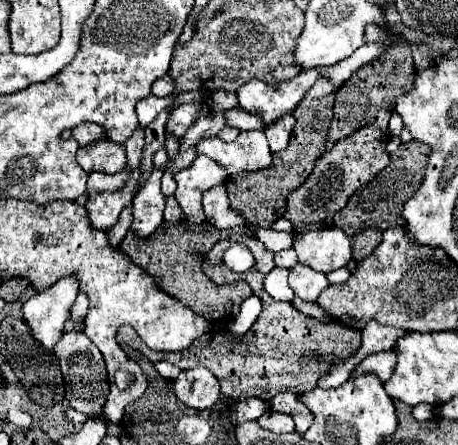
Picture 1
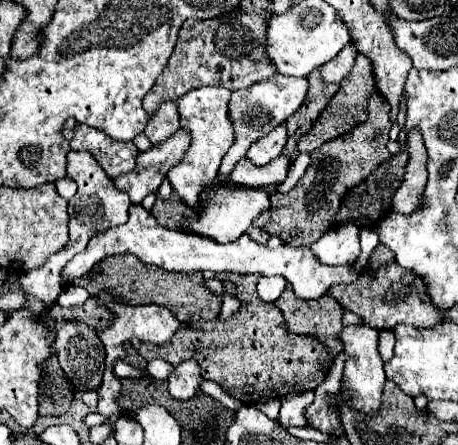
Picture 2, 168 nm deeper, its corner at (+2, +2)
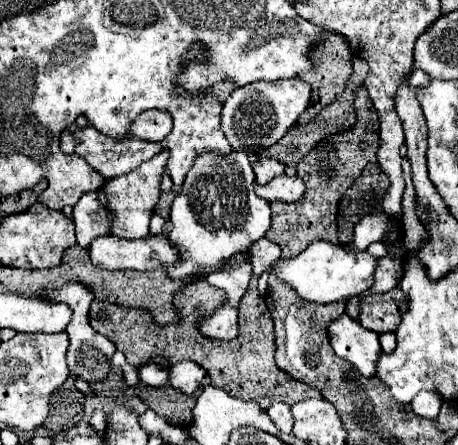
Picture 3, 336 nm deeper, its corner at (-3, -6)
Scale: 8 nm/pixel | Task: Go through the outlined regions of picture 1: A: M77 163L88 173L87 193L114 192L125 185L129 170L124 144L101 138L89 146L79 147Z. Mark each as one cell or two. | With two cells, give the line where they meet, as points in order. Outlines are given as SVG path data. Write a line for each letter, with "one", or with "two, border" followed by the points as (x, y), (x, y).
A: two, border (126, 167), (114, 174), (101, 171), (91, 171), (88, 173)

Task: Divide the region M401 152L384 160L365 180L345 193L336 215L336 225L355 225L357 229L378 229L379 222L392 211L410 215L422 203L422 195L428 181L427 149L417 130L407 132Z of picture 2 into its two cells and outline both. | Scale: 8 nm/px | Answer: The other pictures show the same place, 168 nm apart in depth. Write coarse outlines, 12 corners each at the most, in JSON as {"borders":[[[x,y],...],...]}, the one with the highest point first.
{"borders":[[[417,130],[404,144],[409,162],[392,211],[410,215],[428,181],[427,149]],[[405,144],[345,193],[336,225],[377,230],[409,162]]]}

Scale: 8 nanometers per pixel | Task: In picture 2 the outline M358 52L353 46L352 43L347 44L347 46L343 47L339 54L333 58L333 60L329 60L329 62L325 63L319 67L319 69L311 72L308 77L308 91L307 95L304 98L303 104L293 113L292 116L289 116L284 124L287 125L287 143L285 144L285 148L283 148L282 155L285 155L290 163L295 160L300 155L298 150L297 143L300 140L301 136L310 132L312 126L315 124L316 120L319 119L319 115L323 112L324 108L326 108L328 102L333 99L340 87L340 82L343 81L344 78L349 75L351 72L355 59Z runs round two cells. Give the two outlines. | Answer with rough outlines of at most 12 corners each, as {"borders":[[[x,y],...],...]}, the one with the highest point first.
{"borders":[[[352,43],[319,67],[327,83],[340,85],[358,52]],[[319,69],[308,77],[303,104],[284,122],[288,136],[282,155],[300,155],[300,137],[310,132],[338,84]]]}

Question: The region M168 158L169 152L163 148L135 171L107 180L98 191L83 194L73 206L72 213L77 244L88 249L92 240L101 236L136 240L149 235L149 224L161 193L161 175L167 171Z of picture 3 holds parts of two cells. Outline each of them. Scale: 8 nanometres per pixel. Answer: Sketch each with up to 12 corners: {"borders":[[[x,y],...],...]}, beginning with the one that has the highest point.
{"borders":[[[169,152],[97,191],[109,235],[149,235]],[[97,191],[73,206],[77,244],[109,235],[112,215],[101,208]]]}

